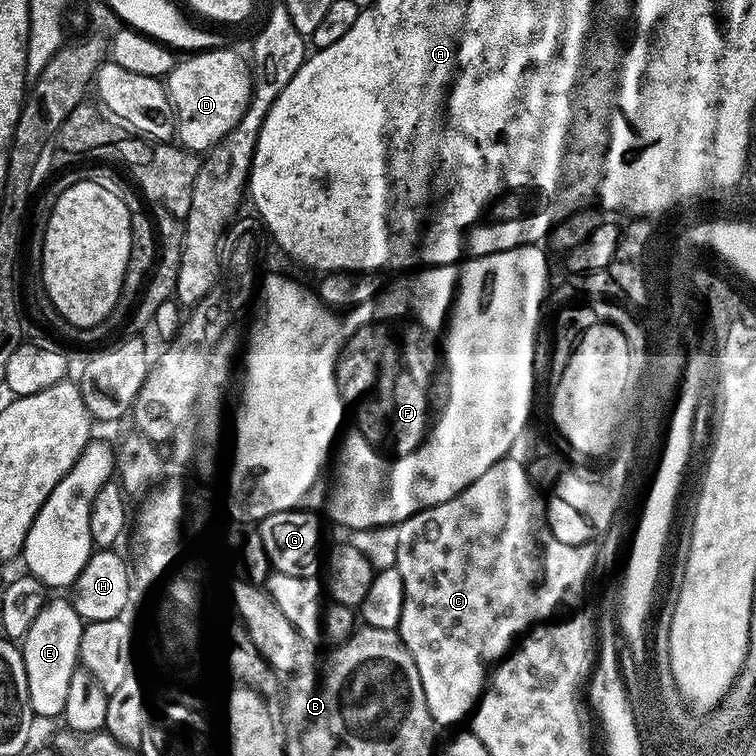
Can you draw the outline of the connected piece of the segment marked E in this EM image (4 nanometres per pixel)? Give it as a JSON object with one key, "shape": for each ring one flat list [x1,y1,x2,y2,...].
{"shape":[[49,599,42,606,42,610,38,610,38,616,26,630,22,651,28,687,28,704,32,708,33,717,63,717,66,689,70,686,70,674,78,670,80,638,84,625,85,621,81,620,80,615,67,599]]}

